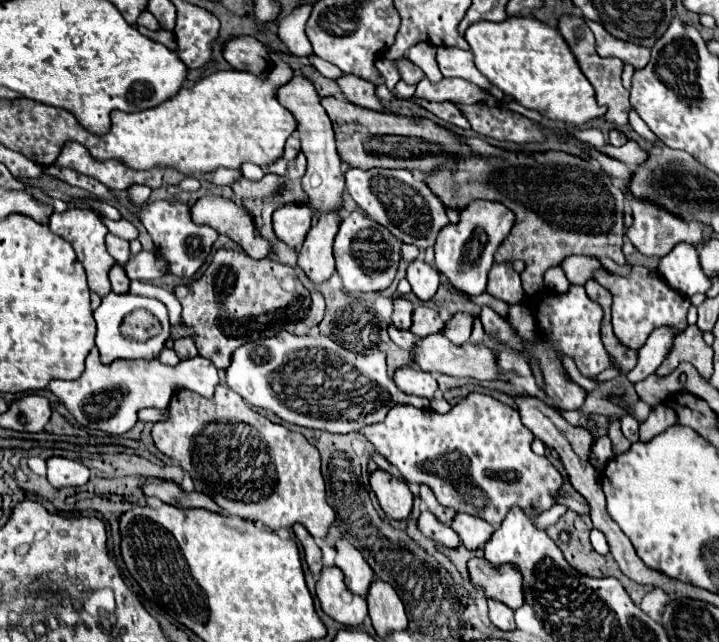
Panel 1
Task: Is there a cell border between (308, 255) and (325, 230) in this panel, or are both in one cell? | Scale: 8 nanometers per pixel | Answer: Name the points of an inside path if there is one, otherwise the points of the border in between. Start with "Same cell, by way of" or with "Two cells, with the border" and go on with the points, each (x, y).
Same cell, by way of (317, 243)

